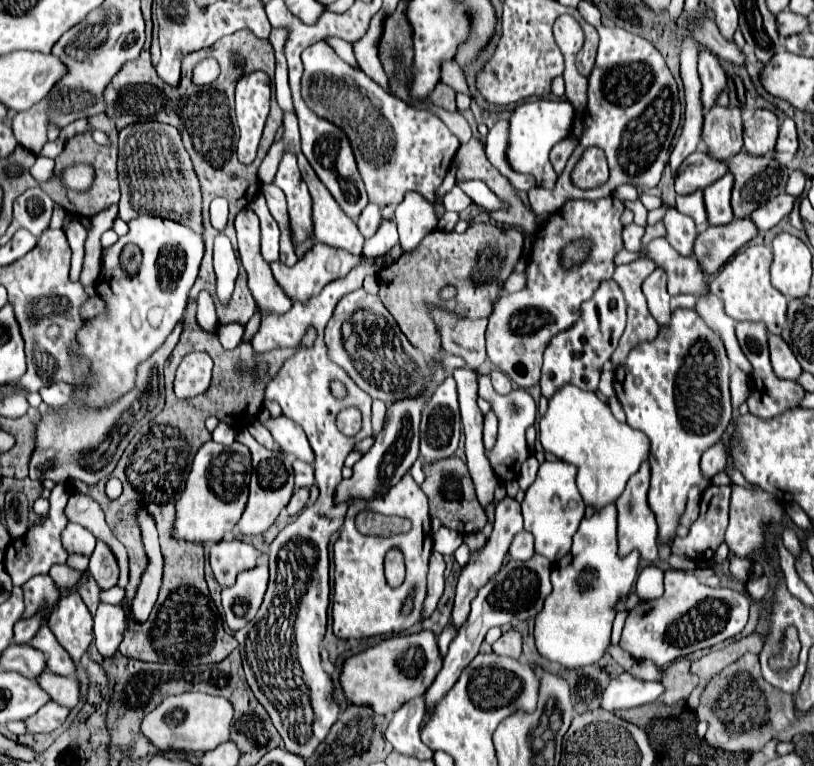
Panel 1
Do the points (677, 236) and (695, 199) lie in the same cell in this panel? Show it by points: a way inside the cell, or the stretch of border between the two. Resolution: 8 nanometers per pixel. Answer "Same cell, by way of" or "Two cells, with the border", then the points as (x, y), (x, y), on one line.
Two cells, with the border (675, 206), (678, 212), (694, 220), (696, 230), (699, 233)

